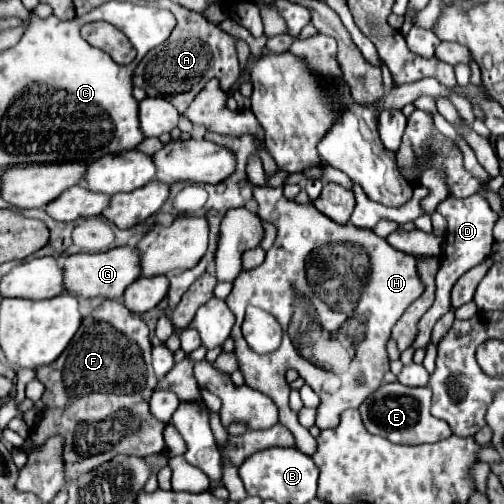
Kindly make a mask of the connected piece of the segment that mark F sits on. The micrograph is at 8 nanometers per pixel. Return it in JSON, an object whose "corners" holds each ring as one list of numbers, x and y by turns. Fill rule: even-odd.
{"corners":[[107,300,99,310,85,316,81,328,77,330,73,342,65,348,65,352,53,364,37,368,37,380,45,386,41,400,47,408,41,422,35,426,35,430,31,430,29,440,41,444,55,434,61,434,65,438,63,458,67,470,67,484,73,482,81,472,89,472,109,462,117,454,151,456,159,454,165,448,165,424,149,414,149,398,157,384,157,376,151,366,149,328,137,314,129,312,123,302]]}

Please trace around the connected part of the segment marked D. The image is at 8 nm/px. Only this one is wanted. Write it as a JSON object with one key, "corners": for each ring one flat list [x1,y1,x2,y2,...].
{"corners":[[477,192,469,198,447,198,441,202,441,206,437,206,437,212,447,220,447,236,445,236,445,252,441,258,441,268,437,272,435,284,435,302,431,306,431,310,427,310,427,314,419,320,419,334,413,342,413,348,427,348,429,340,431,340,431,330,437,324,437,320,447,314,451,310,451,290,453,284,473,266,481,264,489,254,491,254,491,246,493,246,493,226,499,220,499,214,489,206,489,202]]}

